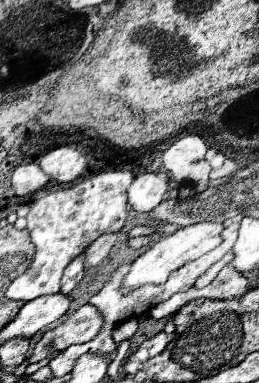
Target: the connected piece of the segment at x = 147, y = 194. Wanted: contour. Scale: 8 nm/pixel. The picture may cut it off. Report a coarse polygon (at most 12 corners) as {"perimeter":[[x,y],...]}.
{"perimeter":[[141,173],[129,185],[129,205],[153,211],[167,197],[167,173]]}

